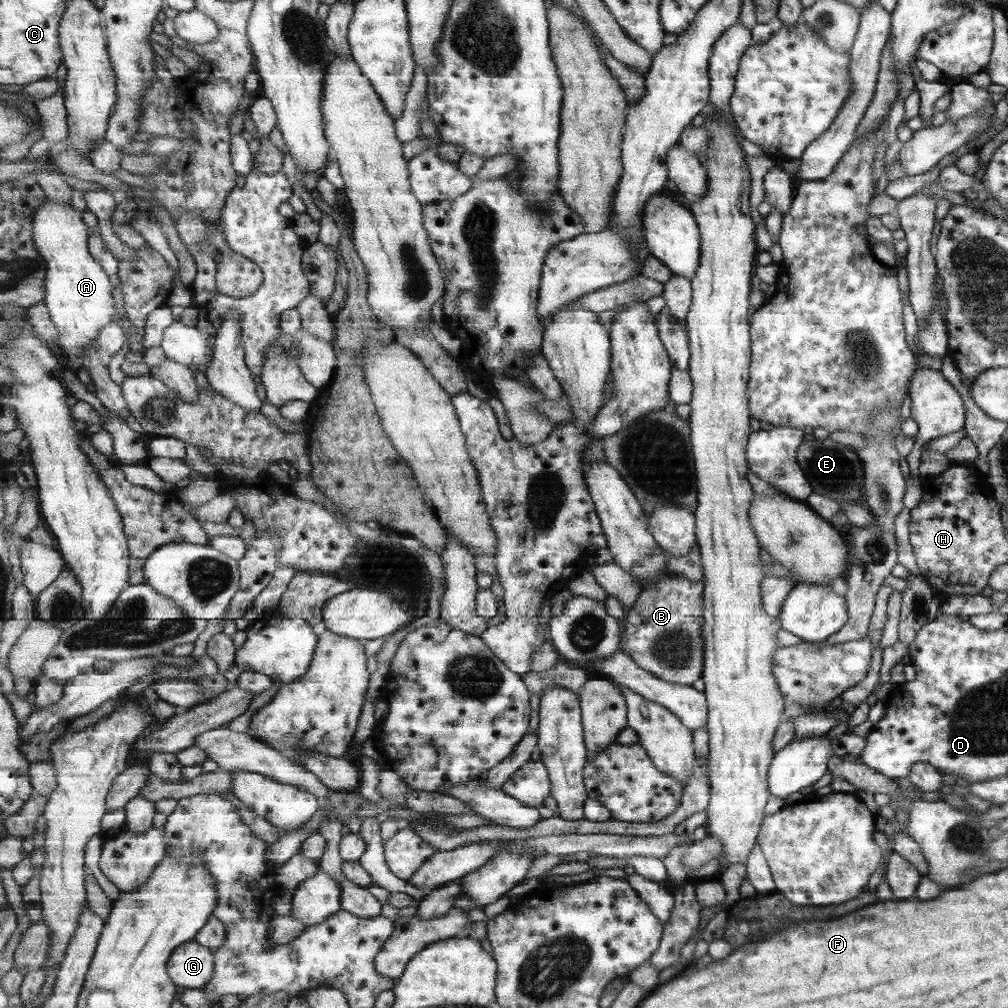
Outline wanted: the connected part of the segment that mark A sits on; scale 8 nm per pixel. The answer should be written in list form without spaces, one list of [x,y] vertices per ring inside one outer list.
[[[46,197],[46,202],[34,214],[34,239],[40,255],[44,256],[47,266],[46,300],[49,313],[57,330],[59,330],[59,346],[67,353],[69,361],[79,368],[84,362],[85,347],[93,345],[101,330],[115,320],[115,300],[113,300],[113,286],[109,275],[105,273],[102,264],[91,254],[91,229],[83,222],[81,212],[71,204],[59,204]]]

